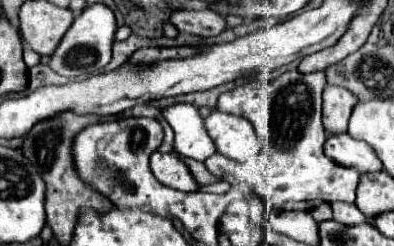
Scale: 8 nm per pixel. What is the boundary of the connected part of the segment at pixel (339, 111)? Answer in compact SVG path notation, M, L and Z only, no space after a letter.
M325 86L323 90L323 126L329 134L347 132L347 122L357 96L341 86Z

